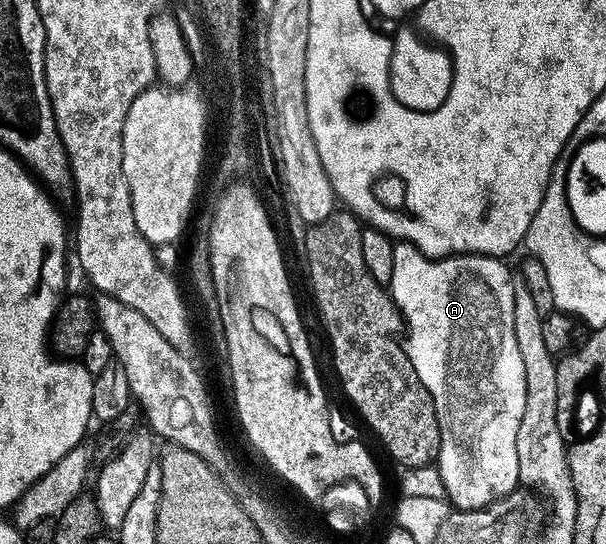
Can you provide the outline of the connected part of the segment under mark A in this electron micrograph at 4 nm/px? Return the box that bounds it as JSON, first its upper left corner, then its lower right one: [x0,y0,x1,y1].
[388,243,524,511]

